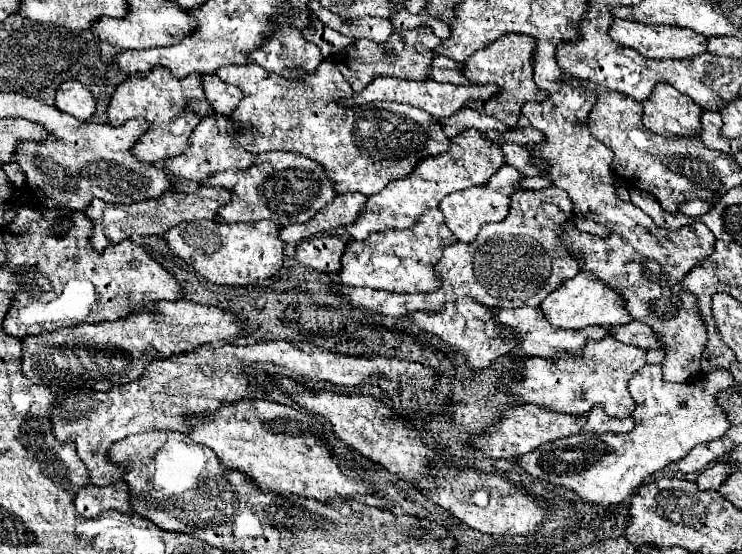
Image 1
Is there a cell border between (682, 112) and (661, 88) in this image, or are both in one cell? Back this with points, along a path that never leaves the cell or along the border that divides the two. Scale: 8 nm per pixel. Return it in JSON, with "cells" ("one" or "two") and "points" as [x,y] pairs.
{"cells":"one","points":[[680,112]]}

